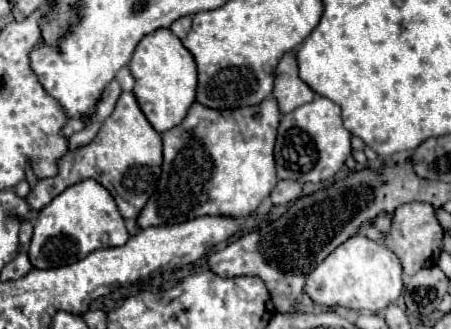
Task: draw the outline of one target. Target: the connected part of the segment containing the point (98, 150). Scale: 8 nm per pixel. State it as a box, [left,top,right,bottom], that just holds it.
[27,92,161,220]

